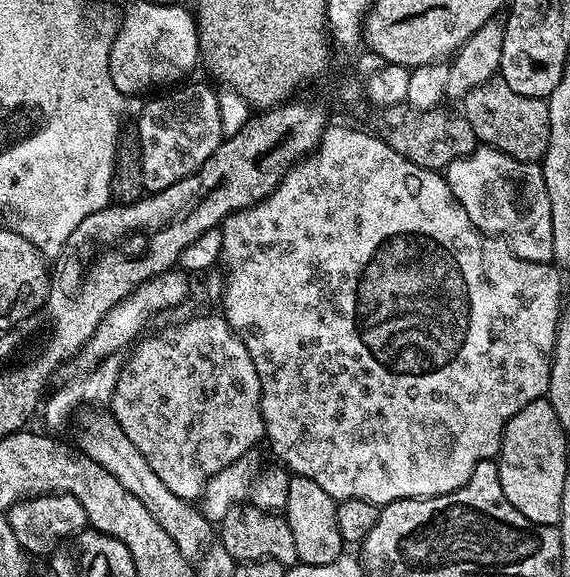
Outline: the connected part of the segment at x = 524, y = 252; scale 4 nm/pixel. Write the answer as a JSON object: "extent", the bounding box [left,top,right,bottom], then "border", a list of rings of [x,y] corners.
{"extent":[444,145,552,264],"border":[[[479,145],[471,155],[452,161],[444,169],[446,183],[452,189],[456,201],[468,213],[472,225],[487,237],[497,237],[507,243],[513,255],[533,263],[549,264],[552,259],[552,221],[548,209],[548,189],[544,189],[544,173],[538,163],[516,161],[495,147]]]}

